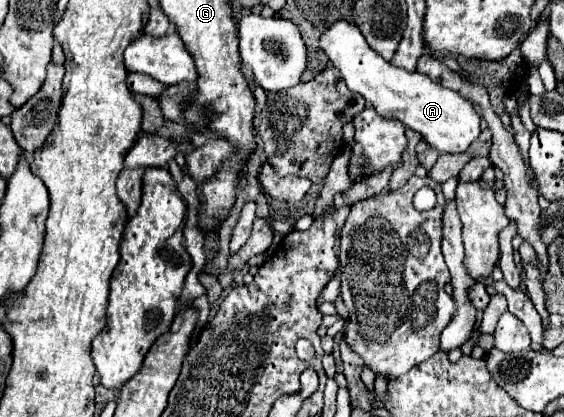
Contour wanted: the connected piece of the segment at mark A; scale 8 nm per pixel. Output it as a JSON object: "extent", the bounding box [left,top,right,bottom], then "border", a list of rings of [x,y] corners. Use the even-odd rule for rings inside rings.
{"extent":[320,20,480,154],"border":[[[340,20],[320,36],[320,48],[326,52],[330,64],[340,70],[346,86],[352,92],[364,96],[366,104],[372,104],[380,116],[396,118],[404,126],[420,132],[424,140],[436,148],[440,154],[460,154],[466,152],[472,142],[480,136],[480,116],[474,106],[440,84],[434,84],[428,76],[420,72],[406,72],[386,62],[376,50],[372,50],[358,30],[356,24]]]}

